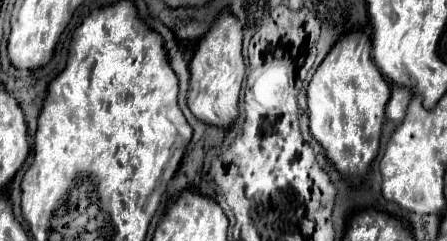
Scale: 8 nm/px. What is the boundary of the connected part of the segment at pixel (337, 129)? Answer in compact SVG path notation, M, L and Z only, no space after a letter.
M355 31L343 35L317 67L307 93L311 135L325 149L327 159L337 167L337 171L349 175L351 183L357 183L357 177L367 173L377 155L381 127L385 121L385 105L391 95L391 85L371 59L369 33Z

